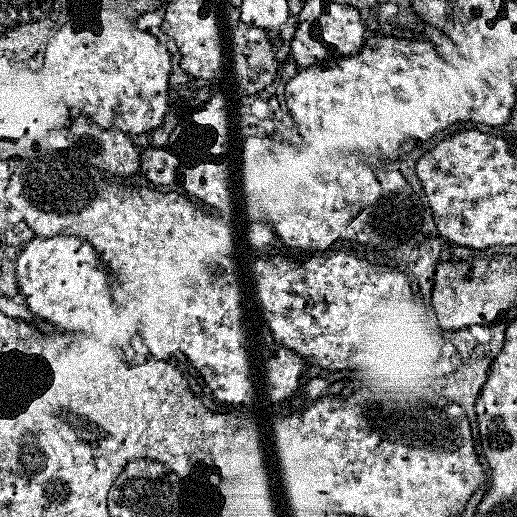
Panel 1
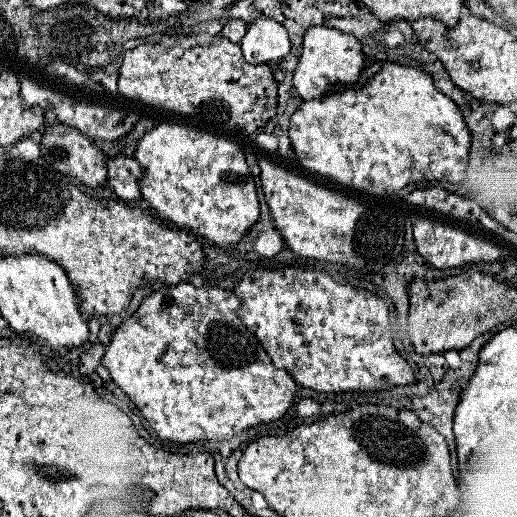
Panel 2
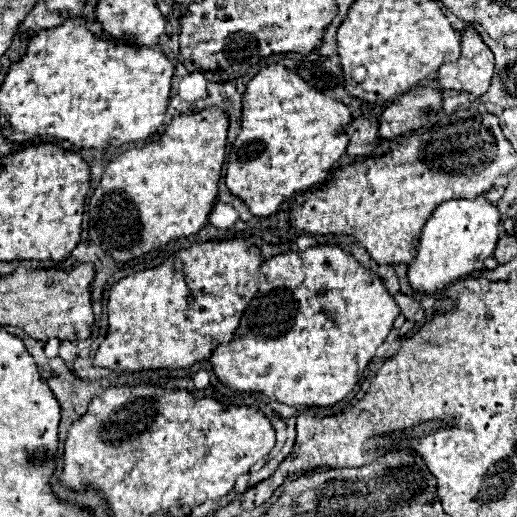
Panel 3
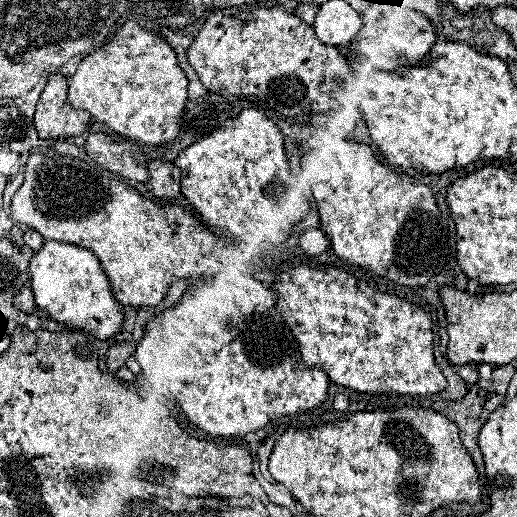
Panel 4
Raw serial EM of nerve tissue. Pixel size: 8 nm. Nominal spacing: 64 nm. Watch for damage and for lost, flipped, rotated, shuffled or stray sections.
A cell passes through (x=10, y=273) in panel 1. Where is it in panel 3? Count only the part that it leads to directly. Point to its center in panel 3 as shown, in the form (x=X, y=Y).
(x=506, y=247)

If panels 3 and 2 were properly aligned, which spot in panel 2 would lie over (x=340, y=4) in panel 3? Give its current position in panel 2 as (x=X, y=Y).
(x=111, y=84)

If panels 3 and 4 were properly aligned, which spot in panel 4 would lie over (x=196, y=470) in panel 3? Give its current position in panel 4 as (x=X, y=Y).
(x=350, y=497)

